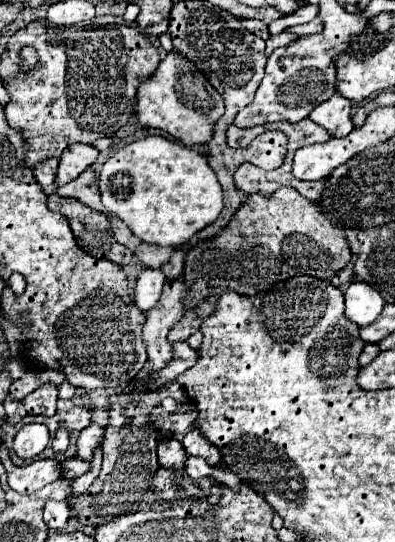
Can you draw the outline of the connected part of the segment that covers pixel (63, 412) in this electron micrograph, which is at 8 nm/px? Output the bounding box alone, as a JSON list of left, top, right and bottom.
[20,401,90,461]

